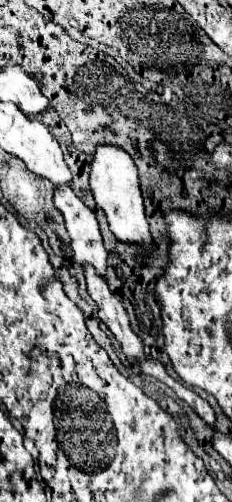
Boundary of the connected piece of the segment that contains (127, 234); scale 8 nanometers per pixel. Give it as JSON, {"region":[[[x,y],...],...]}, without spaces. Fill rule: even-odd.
{"region":[[[99,145],[91,163],[91,191],[97,207],[105,211],[109,229],[117,241],[125,245],[135,245],[135,247],[147,247],[147,249],[155,245],[145,217],[143,197],[141,197],[139,179],[137,179],[137,167],[129,157],[129,153],[125,153],[121,147],[115,147],[115,145]]]}

